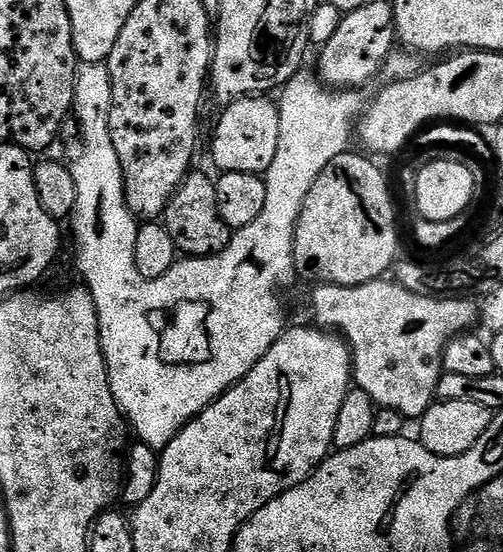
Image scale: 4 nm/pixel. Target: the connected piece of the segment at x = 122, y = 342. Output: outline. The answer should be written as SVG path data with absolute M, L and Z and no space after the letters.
M79 62L78 71L74 74L74 105L72 108L73 118L78 118L78 123L82 126L82 156L78 159L78 164L73 164L74 180L76 181L76 205L72 216L74 223L74 255L78 258L78 271L82 274L81 282L87 291L90 292L92 301L96 305L98 314L98 324L100 325L100 341L102 342L102 352L106 362L106 372L108 381L112 389L112 397L118 402L118 408L122 410L123 416L128 424L129 430L134 431L137 442L148 445L155 453L161 453L175 437L184 430L200 412L212 405L223 393L230 387L235 387L242 378L253 369L253 367L262 360L264 353L272 349L272 345L281 337L284 324L282 324L282 299L278 294L282 287L286 287L290 282L295 282L296 272L294 269L294 230L296 221L302 212L304 201L316 185L316 177L324 173L326 166L331 163L338 155L347 150L346 147L356 135L356 120L363 114L364 99L362 99L357 90L340 89L332 90L324 86L317 74L308 73L309 70L303 69L298 74L293 75L288 80L285 87L281 88L277 96L278 116L280 117L280 137L276 141L276 153L272 161L264 172L266 188L264 189L264 210L260 217L252 221L252 225L244 225L237 228L231 234L230 243L219 255L207 255L204 259L195 259L193 257L179 258L168 273L159 279L145 279L136 273L136 257L134 256L134 246L136 245L136 233L140 226L139 220L135 219L133 213L128 209L126 198L124 197L124 177L120 169L120 157L116 157L116 148L112 146L112 137L110 136L110 114L112 113L112 73L106 68L105 63L84 63Z

